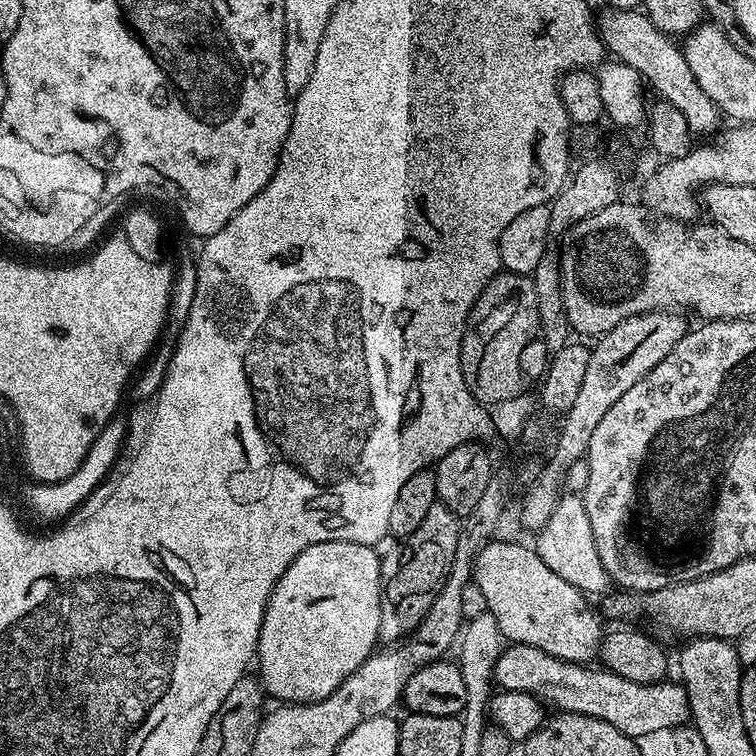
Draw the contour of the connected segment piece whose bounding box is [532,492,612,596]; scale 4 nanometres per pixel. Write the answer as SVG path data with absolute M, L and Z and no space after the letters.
M576 492L563 493L554 508L554 514L546 526L537 531L536 540L532 542L542 562L554 571L554 574L569 582L588 596L607 595L612 588L609 575L601 565L598 550L594 543L594 534L590 527L590 518L587 517L583 497Z

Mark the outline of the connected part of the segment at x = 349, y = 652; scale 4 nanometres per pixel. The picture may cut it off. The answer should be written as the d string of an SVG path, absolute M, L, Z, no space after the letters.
M318 542L303 548L290 562L286 574L272 587L258 634L255 663L260 663L258 679L265 693L285 705L312 704L332 694L366 658L377 651L380 631L380 555L371 544L358 542Z

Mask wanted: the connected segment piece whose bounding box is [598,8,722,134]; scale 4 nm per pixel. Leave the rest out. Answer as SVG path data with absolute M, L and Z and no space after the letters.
M612 8L607 11L598 16L598 35L603 40L605 49L611 55L613 52L616 55L613 57L619 63L636 71L647 87L657 92L655 95L659 99L680 110L689 123L690 131L694 134L715 133L721 127L722 114L714 106L714 102L710 102L710 97L702 94L702 86L694 82L694 74L686 63L681 45L673 37L658 30L658 26L654 26L654 22L650 22L643 11L630 8Z

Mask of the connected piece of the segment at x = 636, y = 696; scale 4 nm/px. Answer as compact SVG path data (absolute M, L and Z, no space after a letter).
M509 643L503 649L497 658L494 680L503 691L530 694L545 705L553 704L560 712L602 718L602 722L610 722L614 730L622 730L622 734L633 738L654 730L679 728L690 718L688 695L680 682L630 682L630 678L622 678L603 667L574 664L525 644Z

